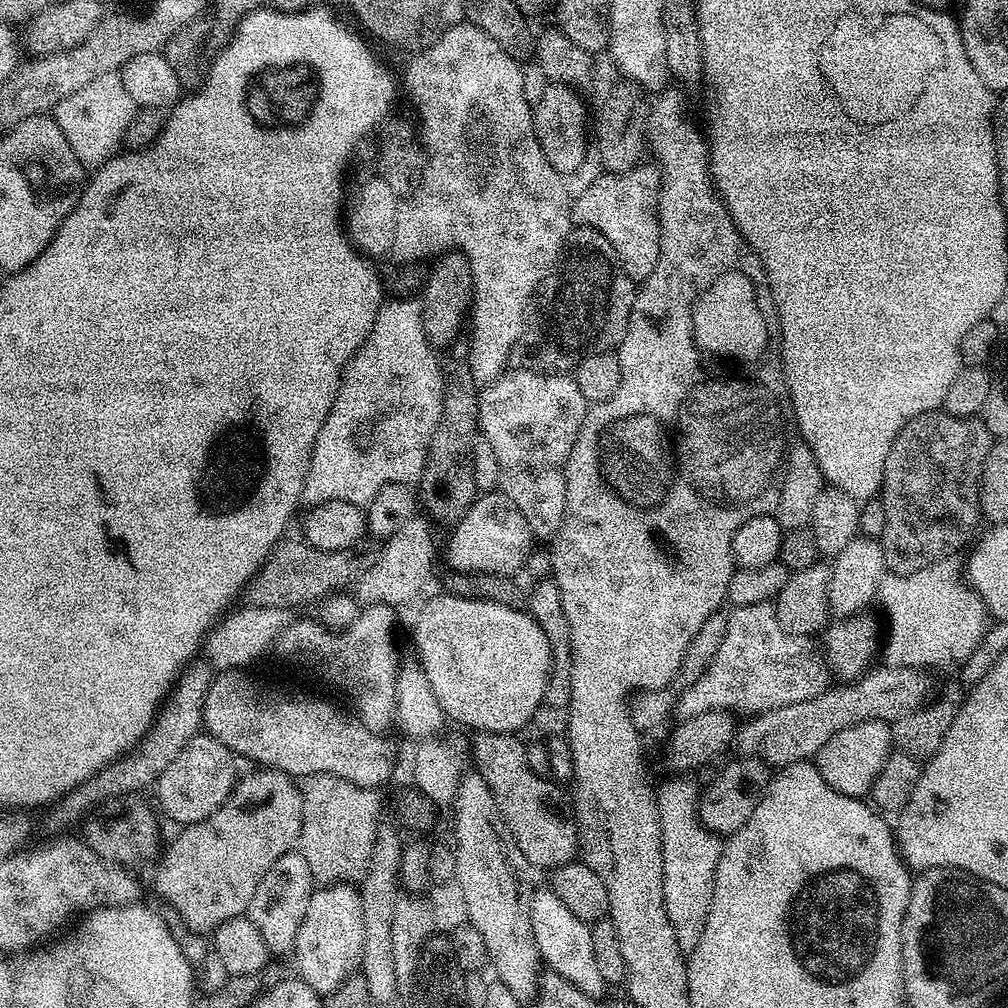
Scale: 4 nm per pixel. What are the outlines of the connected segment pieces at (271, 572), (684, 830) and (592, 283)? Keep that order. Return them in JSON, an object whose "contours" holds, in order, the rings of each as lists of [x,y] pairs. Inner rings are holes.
{"contours":[[[[281,539],[259,572],[248,583],[246,597],[248,596],[249,605],[289,610],[288,608],[296,608],[299,604],[308,604],[311,600],[319,601],[333,590],[345,589],[342,587],[352,579],[353,583],[370,564],[370,556],[360,546],[327,552],[305,544],[303,539],[288,539]]],[[[676,774],[673,780],[655,789],[656,809],[662,834],[662,874],[664,875],[664,905],[674,926],[680,951],[690,954],[702,938],[706,918],[710,914],[716,871],[722,851],[721,837],[708,831],[700,821],[701,789],[695,779],[683,780]]],[[[573,227],[564,239],[564,246],[554,265],[554,274],[545,276],[530,305],[524,331],[512,348],[512,360],[520,363],[517,365],[521,369],[530,372],[568,374],[578,362],[582,362],[582,358],[590,354],[619,349],[630,322],[630,310],[636,301],[637,291],[637,285],[624,273],[619,260],[612,253],[610,242],[606,242],[598,230]]]]}

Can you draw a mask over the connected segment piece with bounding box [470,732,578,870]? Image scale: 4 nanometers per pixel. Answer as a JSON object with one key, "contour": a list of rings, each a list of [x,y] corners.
{"contour":[[[476,732],[470,744],[470,756],[474,761],[475,771],[480,773],[481,778],[490,786],[494,794],[494,802],[498,802],[498,810],[506,822],[508,832],[514,838],[518,850],[522,850],[525,860],[533,869],[548,868],[555,870],[563,864],[573,863],[575,854],[578,852],[578,829],[573,816],[564,805],[564,796],[560,793],[561,785],[551,779],[539,776],[530,768],[526,760],[526,744],[520,740],[519,735],[507,732]]]}

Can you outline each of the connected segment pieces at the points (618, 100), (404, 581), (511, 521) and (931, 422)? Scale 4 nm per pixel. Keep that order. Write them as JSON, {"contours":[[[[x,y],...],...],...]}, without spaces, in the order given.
{"contours":[[[[619,82],[604,96],[600,104],[600,113],[594,116],[594,148],[600,151],[600,160],[604,163],[603,171],[611,174],[614,172],[628,172],[631,168],[641,163],[643,152],[646,152],[648,139],[648,113],[650,100],[644,89],[631,82]]],[[[413,518],[406,522],[402,530],[383,541],[384,549],[374,556],[370,567],[359,577],[361,601],[397,606],[419,594],[420,587],[427,582],[432,572],[432,558],[436,550],[436,544],[432,541],[432,528],[427,524],[429,521],[420,519]]],[[[493,490],[477,495],[476,500],[466,514],[455,521],[456,529],[448,540],[448,564],[452,572],[485,572],[486,574],[498,574],[499,576],[512,576],[516,571],[527,565],[528,557],[534,551],[534,537],[530,526],[526,526],[526,518],[522,518],[522,510],[510,502],[503,492]]],[[[937,410],[923,412],[908,420],[906,426],[894,438],[890,454],[884,463],[884,482],[880,485],[878,501],[885,508],[885,530],[878,537],[884,552],[885,569],[893,576],[909,576],[918,570],[926,570],[934,562],[959,553],[960,547],[973,539],[976,523],[981,523],[980,479],[982,466],[990,454],[994,438],[986,430],[983,419],[970,416],[951,416]]]]}

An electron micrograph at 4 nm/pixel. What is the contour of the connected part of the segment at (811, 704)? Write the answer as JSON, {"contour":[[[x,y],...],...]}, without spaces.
{"contour":[[[873,667],[838,692],[829,690],[806,702],[794,702],[790,706],[775,708],[773,712],[759,713],[749,719],[752,721],[745,728],[743,725],[739,729],[735,747],[740,747],[745,757],[759,758],[769,766],[812,760],[838,730],[871,720],[891,722],[921,707],[929,699],[928,680],[924,676],[927,675],[919,668]]]}

